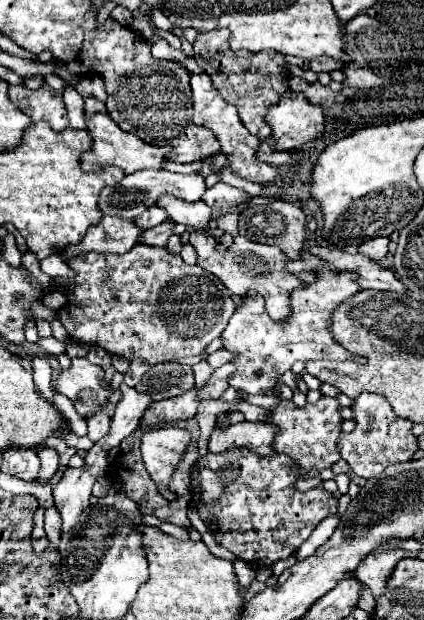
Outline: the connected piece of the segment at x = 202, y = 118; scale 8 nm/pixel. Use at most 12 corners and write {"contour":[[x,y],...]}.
{"contour":[[191,74],[193,122],[213,130],[233,170],[271,182],[277,168],[257,162],[259,140],[237,108]]}

